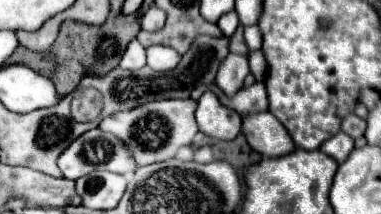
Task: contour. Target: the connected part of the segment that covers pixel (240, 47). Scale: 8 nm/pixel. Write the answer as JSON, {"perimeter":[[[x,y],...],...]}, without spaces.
{"perimeter":[[[238,25],[234,37],[230,39],[230,51],[232,51],[232,53],[240,53],[240,55],[248,55],[248,47],[246,47],[246,41],[244,41],[244,37],[242,37],[242,29],[244,29],[244,27]]]}

